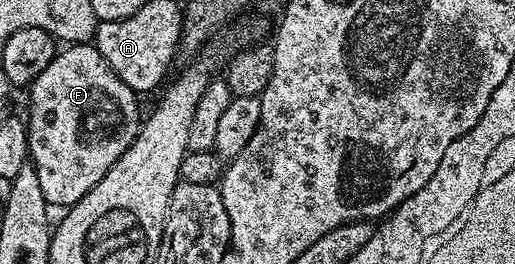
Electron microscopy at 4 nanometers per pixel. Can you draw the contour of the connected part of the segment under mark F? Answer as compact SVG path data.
M94 44L65 45L56 53L54 60L42 68L27 94L28 157L31 166L38 172L42 196L52 208L73 206L86 196L86 192L90 192L90 188L94 188L94 184L98 184L98 180L102 180L102 176L106 176L122 152L134 144L142 125L142 113L136 103L138 95L112 71Z

